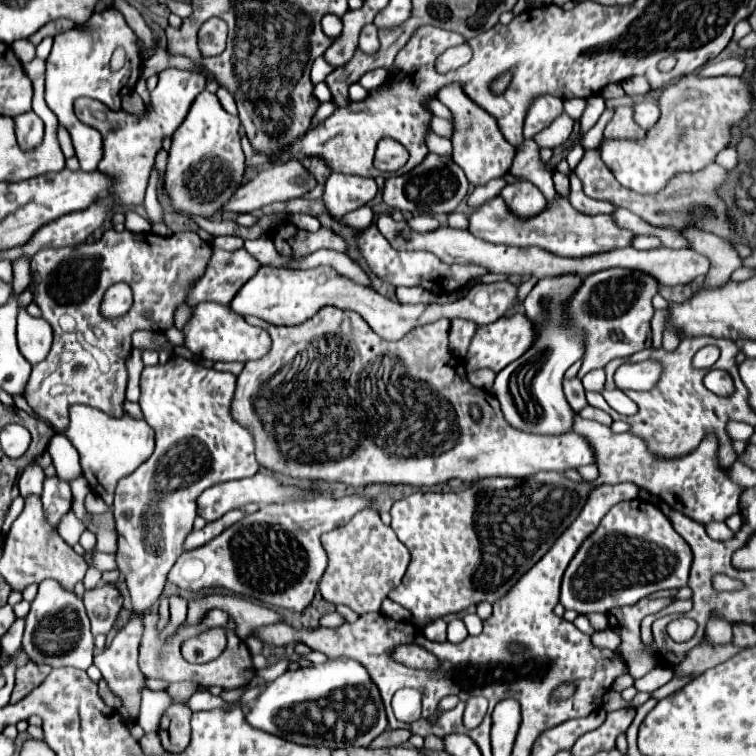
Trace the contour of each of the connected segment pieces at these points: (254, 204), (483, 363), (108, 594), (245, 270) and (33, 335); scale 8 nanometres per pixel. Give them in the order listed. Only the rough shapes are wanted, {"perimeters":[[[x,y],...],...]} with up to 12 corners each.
{"perimeters":[[[299,161],[259,171],[221,207],[251,213],[317,183]],[[521,313],[477,329],[467,371],[499,373],[533,343]],[[115,585],[85,591],[93,635],[107,635],[121,603]],[[213,247],[186,304],[229,305],[261,263],[245,249]],[[25,307],[17,315],[17,343],[35,365],[51,349],[53,331]]]}

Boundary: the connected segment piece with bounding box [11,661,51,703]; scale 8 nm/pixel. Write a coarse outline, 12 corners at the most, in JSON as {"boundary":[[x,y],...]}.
{"boundary":[[27,663],[17,671],[11,703],[27,697],[51,673],[47,665]]}

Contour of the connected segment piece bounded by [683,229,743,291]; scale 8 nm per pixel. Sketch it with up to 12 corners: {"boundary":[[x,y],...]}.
{"boundary":[[685,229],[691,249],[707,255],[711,269],[701,291],[729,281],[743,261],[731,243]]}

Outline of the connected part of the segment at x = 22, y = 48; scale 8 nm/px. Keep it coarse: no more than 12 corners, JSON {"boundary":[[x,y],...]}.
{"boundary":[[27,39],[15,41],[11,49],[23,65],[35,59],[35,45]]}

